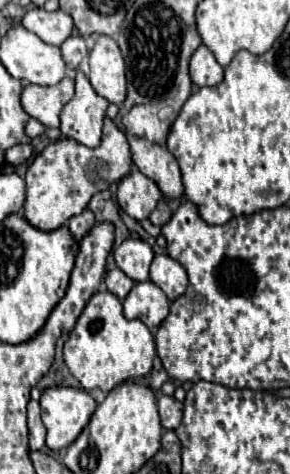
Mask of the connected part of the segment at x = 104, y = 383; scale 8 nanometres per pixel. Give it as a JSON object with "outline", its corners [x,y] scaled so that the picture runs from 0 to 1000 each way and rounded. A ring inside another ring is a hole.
{"outline":[[[369,610],[334,614],[307,631],[217,732],[217,757],[293,825],[348,821],[376,829],[431,800],[479,800],[521,783],[528,753],[534,719],[507,686],[479,673],[431,673],[410,627]]]}

